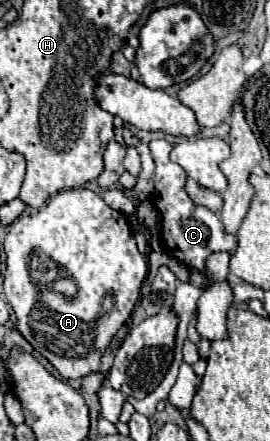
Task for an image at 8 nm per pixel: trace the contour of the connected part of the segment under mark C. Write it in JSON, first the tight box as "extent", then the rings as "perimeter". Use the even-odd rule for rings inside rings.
{"extent":[149,140,237,270],"perimeter":[[[151,140],[149,148],[151,148],[151,156],[155,160],[155,176],[153,176],[155,190],[151,194],[151,202],[161,212],[163,236],[167,240],[167,246],[169,246],[171,254],[179,262],[185,262],[193,270],[203,270],[205,268],[205,258],[209,258],[209,254],[213,254],[213,252],[233,254],[233,250],[237,250],[237,238],[233,234],[225,232],[225,226],[223,226],[221,218],[215,212],[211,212],[203,206],[197,206],[185,194],[183,186],[185,186],[187,174],[185,174],[185,170],[181,170],[181,166],[177,166],[169,158],[169,152],[173,150],[173,144],[169,144],[165,140]]]}

